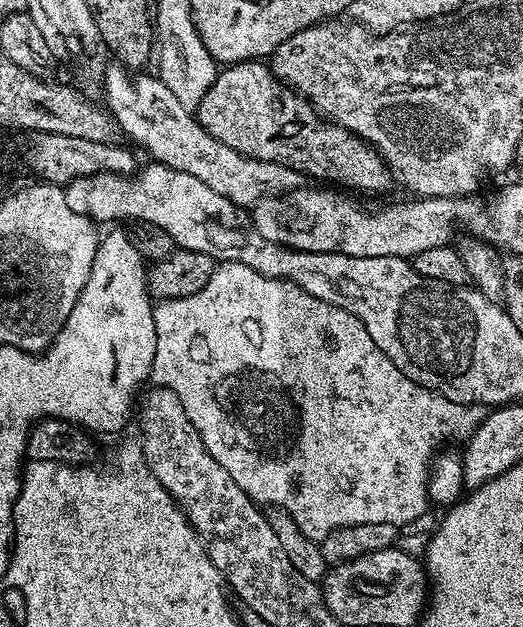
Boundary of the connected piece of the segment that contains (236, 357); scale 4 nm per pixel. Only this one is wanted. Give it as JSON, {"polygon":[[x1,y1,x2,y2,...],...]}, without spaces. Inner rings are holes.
{"polygon":[[218,263,213,276,209,276,209,284,205,284,201,292,193,292,193,296,184,298,168,298,165,305,156,305,154,311,157,348,195,348,199,356,211,360,209,382,195,384,182,398,184,409,190,415,192,426,198,432,201,444,208,450,209,456,229,472,238,487,256,504,276,502,277,505,284,506,279,508,285,511,286,517,292,518,306,538,312,540,329,536,329,532,333,532,338,526,393,524,397,528,403,528,407,526,406,522,417,521,426,512,427,506,429,507,427,480,429,467,440,449,438,446,442,442,462,443,467,440,485,417,484,407,445,400,445,396,409,380,409,376,405,376,405,372,401,372,401,368,397,368,397,364,393,364,393,360,385,357,381,348,373,344,361,320,357,320,357,316,353,316,348,310,317,300,306,294,300,286,284,282,282,278,267,278,245,264]]}

